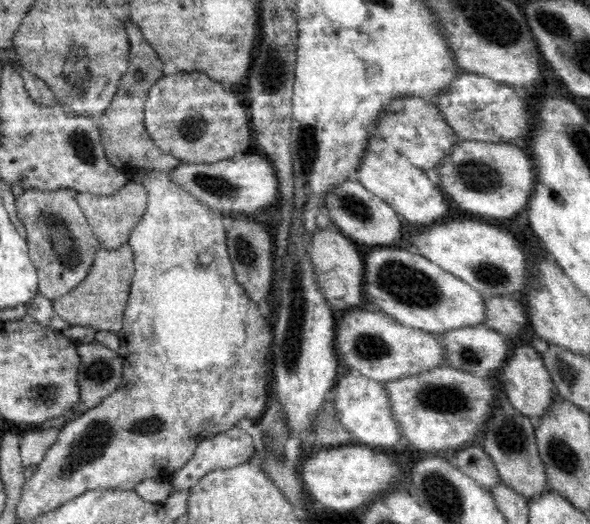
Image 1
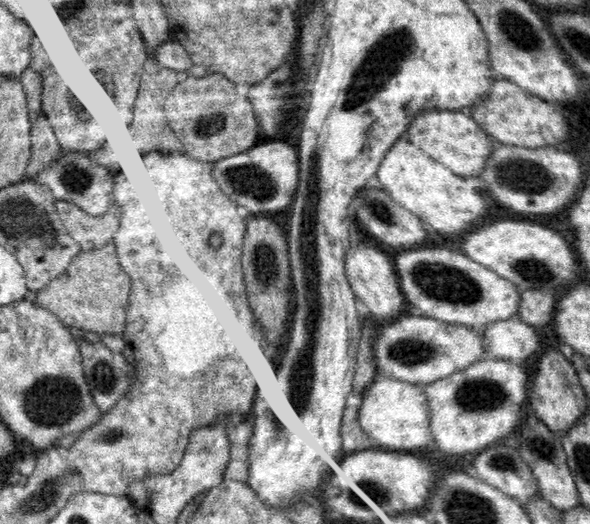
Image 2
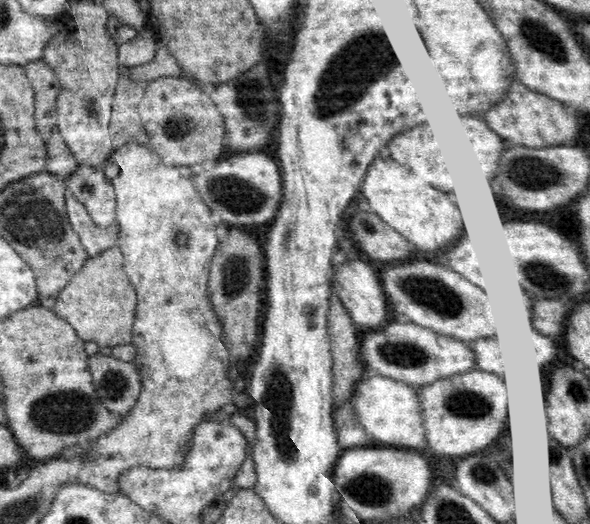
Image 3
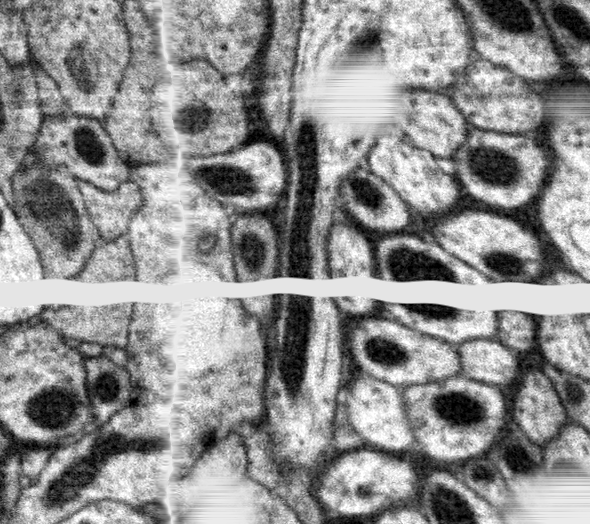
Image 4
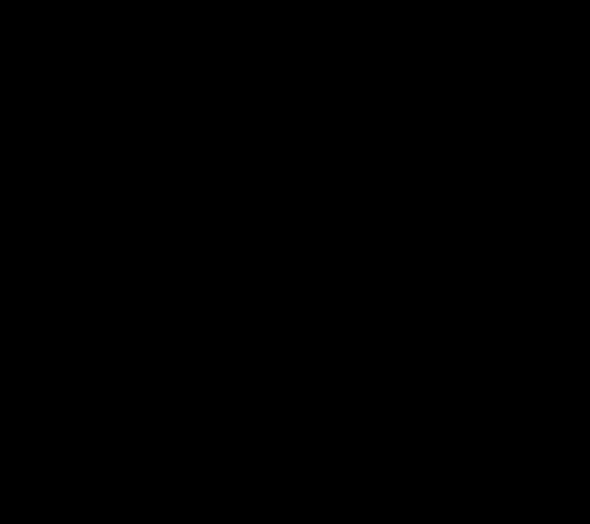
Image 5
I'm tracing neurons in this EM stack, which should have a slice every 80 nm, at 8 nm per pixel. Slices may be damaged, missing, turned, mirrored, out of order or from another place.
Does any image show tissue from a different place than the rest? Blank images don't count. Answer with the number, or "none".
none

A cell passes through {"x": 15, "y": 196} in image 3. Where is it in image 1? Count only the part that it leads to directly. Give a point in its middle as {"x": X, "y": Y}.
{"x": 61, "y": 245}

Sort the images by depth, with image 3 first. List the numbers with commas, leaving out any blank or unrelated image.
3, 2, 4, 1

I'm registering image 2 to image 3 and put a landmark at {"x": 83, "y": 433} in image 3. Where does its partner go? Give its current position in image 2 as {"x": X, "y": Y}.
{"x": 84, "y": 429}

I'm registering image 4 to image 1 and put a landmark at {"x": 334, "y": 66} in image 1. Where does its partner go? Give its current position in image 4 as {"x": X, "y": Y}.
{"x": 334, "y": 47}

